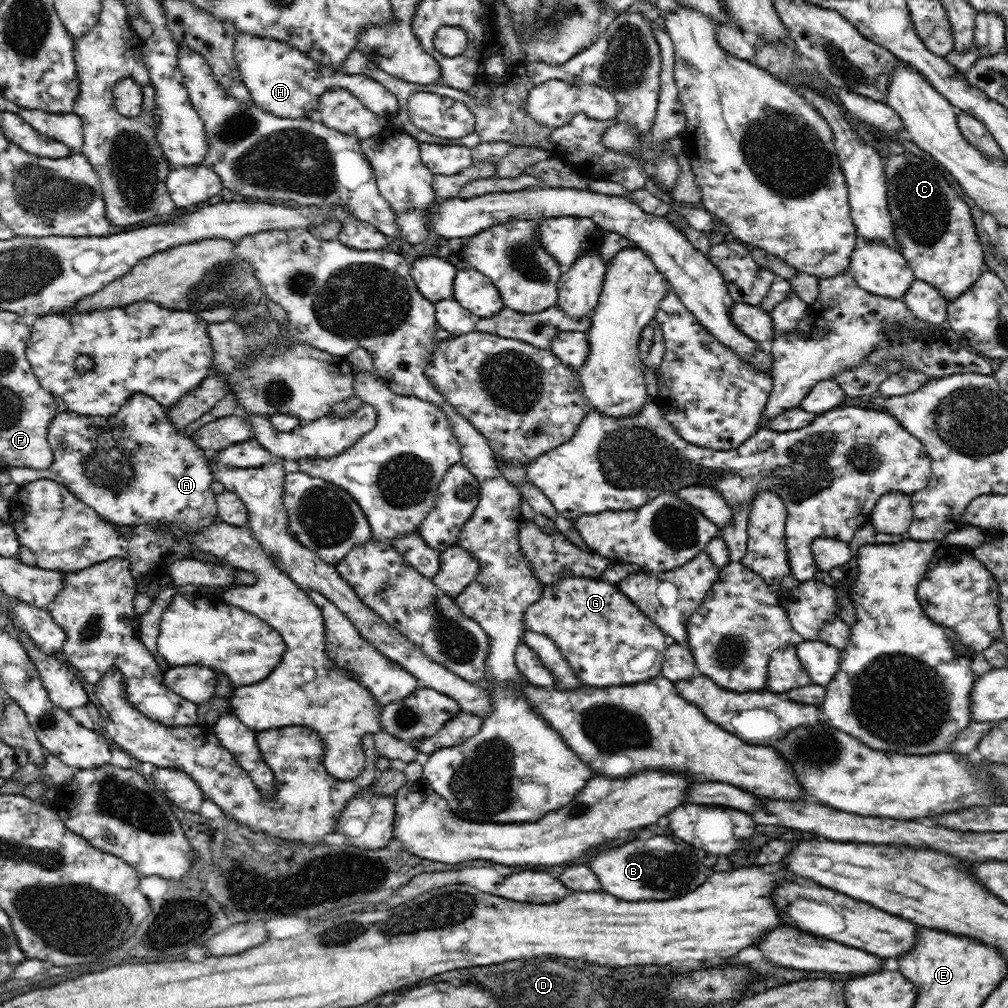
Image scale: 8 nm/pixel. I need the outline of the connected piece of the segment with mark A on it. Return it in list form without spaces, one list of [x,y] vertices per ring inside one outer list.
[[[136,393],[133,394],[128,401],[122,406],[121,410],[118,410],[117,414],[110,418],[100,418],[98,416],[86,416],[80,415],[70,410],[60,412],[50,424],[48,430],[48,443],[53,452],[53,461],[50,468],[46,470],[35,470],[34,468],[5,468],[10,479],[14,484],[19,486],[28,484],[29,482],[38,481],[39,479],[46,478],[48,480],[56,481],[67,486],[67,489],[74,493],[76,497],[79,498],[84,504],[90,506],[94,509],[100,517],[114,523],[119,526],[126,525],[136,525],[140,526],[143,524],[154,525],[156,529],[170,529],[170,531],[175,534],[177,540],[182,540],[182,536],[194,536],[198,534],[199,530],[207,527],[216,517],[217,517],[217,500],[211,489],[211,484],[214,481],[214,475],[211,471],[211,464],[209,464],[208,459],[205,457],[204,451],[194,443],[191,438],[189,438],[183,430],[177,430],[172,422],[170,422],[166,408],[162,407],[160,403],[154,401],[154,398],[148,396],[147,394]]]

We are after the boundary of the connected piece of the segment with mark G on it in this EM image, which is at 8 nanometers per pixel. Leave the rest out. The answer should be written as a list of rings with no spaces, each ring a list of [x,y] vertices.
[[[562,573],[555,583],[545,584],[542,590],[538,602],[528,606],[528,610],[524,612],[524,625],[554,641],[583,686],[606,688],[633,685],[659,676],[665,659],[666,635],[618,588],[618,583],[611,584],[602,578]]]

